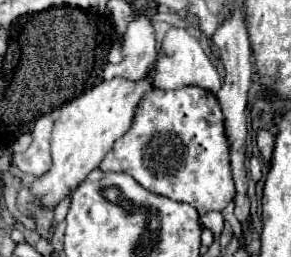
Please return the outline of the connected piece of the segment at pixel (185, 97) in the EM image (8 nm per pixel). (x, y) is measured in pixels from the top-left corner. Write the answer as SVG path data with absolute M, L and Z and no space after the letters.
M151 87L141 97L129 131L115 141L113 149L101 161L101 169L127 173L151 193L193 205L199 215L209 211L223 211L235 195L231 165L227 161L227 137L223 137L223 113L215 101L215 95L201 87L181 87L175 91Z

